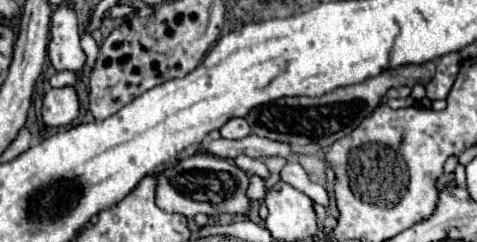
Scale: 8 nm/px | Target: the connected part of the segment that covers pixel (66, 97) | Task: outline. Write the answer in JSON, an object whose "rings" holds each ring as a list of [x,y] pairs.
{"rings":[[[73,86],[51,88],[43,96],[43,122],[49,128],[71,124],[79,114],[79,96]]]}

